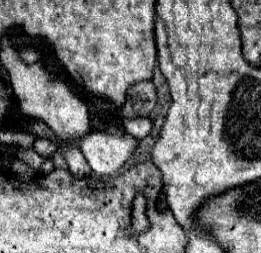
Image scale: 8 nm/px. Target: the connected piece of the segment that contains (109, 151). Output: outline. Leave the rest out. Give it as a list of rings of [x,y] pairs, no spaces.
[[[88,132],[84,136],[66,140],[68,144],[76,144],[84,158],[88,160],[92,172],[98,176],[114,174],[124,162],[134,154],[140,140],[130,134],[106,134],[106,132]]]

